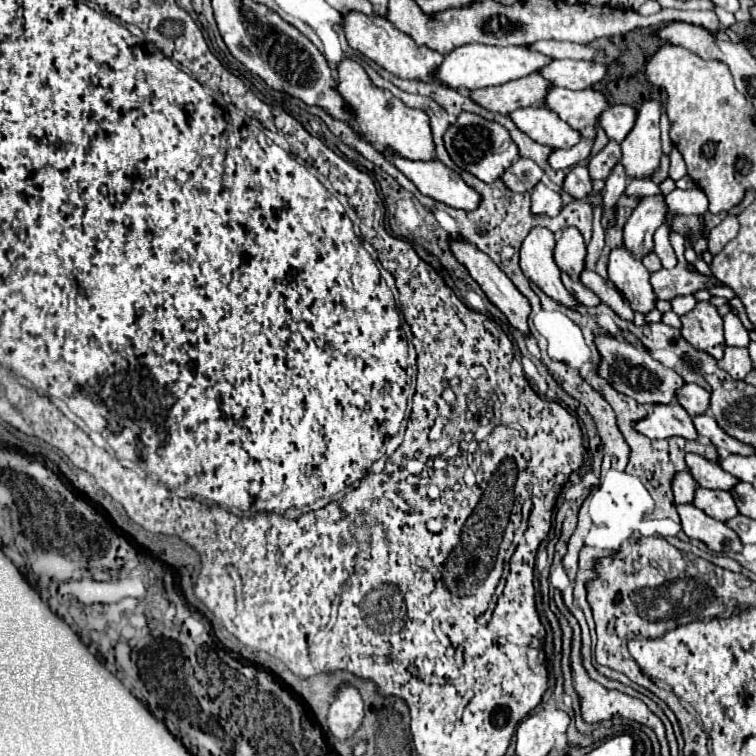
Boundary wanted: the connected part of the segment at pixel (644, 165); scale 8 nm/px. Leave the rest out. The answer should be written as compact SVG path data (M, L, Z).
M644 100L636 108L636 122L630 134L624 138L622 164L632 178L650 176L660 162L660 104L656 100Z

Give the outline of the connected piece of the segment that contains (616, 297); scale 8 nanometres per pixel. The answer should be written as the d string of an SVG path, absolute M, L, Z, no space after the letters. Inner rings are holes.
M584 270L580 274L580 282L590 288L596 296L600 296L600 300L604 304L608 304L622 320L634 320L634 312L630 310L630 304L626 302L626 298L616 290L616 286L610 280L604 280L602 276L598 276L592 270Z

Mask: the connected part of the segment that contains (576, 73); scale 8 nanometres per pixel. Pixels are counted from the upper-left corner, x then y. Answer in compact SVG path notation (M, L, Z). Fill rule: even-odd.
M550 60L550 64L538 70L538 74L554 86L582 90L600 82L606 74L606 66L586 60Z

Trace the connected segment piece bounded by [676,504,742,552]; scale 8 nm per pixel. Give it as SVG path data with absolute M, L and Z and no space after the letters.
M678 504L676 510L682 522L682 530L688 538L702 540L714 552L740 552L742 550L740 538L724 522L710 518L708 514L698 510L694 504Z

